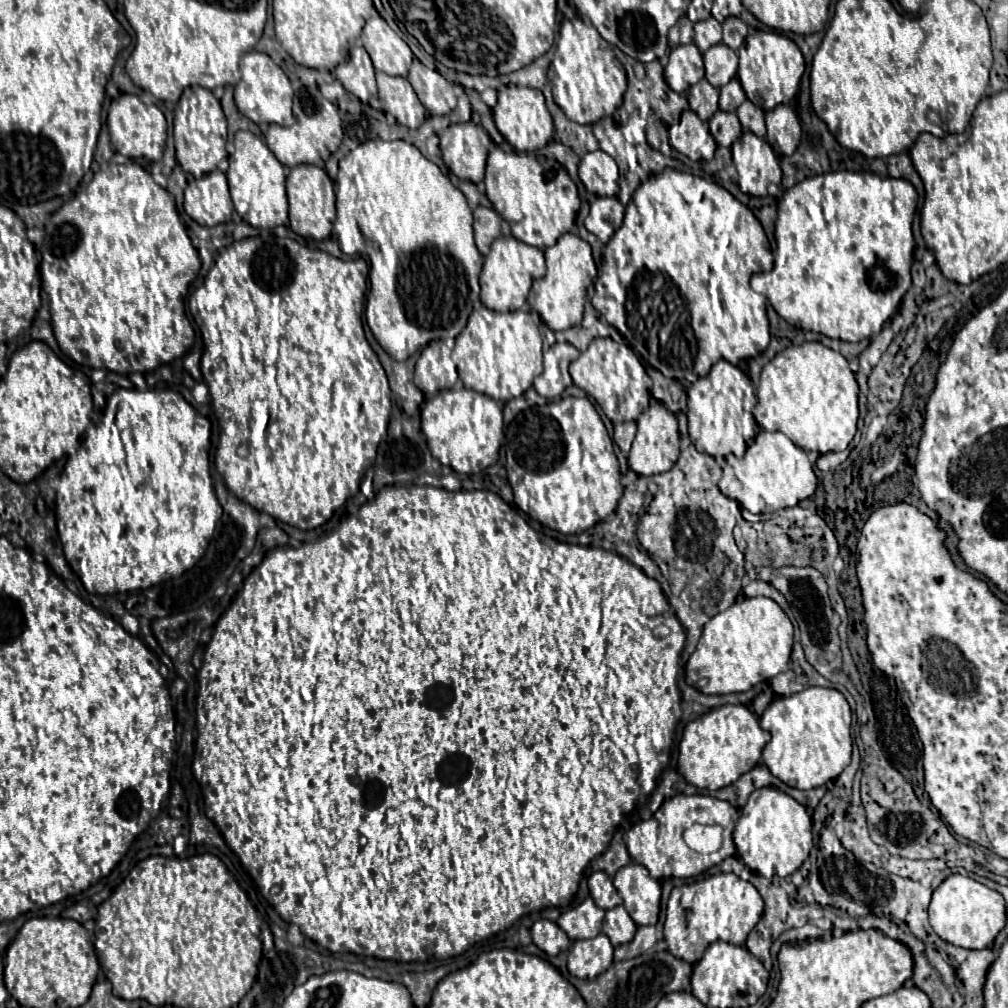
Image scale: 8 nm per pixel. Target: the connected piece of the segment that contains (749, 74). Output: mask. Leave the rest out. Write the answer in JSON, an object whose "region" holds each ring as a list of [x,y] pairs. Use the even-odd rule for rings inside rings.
{"region":[[[757,30],[745,38],[745,46],[741,46],[739,50],[737,78],[747,98],[765,110],[773,110],[773,106],[779,104],[789,104],[799,90],[799,80],[803,72],[805,60],[799,46],[779,32]]]}

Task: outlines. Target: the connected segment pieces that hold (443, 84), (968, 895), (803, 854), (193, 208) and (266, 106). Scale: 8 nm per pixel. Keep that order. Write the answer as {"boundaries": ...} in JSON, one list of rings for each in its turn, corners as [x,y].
{"boundaries":[[[[417,58],[411,64],[407,80],[413,90],[421,98],[421,104],[431,114],[451,114],[457,106],[457,98],[453,94],[453,86],[437,72],[423,66]]],[[[951,874],[933,892],[929,904],[929,922],[933,930],[953,946],[975,950],[991,948],[995,936],[1005,926],[1005,900],[999,892],[975,882],[969,876]]],[[[761,788],[755,790],[743,806],[741,818],[733,830],[733,842],[737,856],[751,870],[759,872],[765,878],[785,878],[795,872],[809,856],[809,850],[813,846],[811,816],[807,814],[805,806],[801,806],[789,794],[775,788]]],[[[213,170],[203,178],[191,178],[185,188],[185,212],[201,226],[229,222],[233,214],[233,202],[225,172]]],[[[257,50],[245,52],[241,56],[239,70],[241,70],[241,82],[243,82],[243,84],[237,84],[235,88],[235,104],[239,112],[257,124],[265,122],[265,124],[291,126],[295,122],[293,112],[291,112],[293,88],[285,72],[271,60],[271,56],[265,52],[257,52]]]]}

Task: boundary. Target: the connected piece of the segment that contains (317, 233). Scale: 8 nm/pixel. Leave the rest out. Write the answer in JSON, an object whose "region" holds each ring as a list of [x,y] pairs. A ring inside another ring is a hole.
{"region":[[[301,164],[291,168],[287,176],[287,199],[289,226],[295,234],[313,240],[325,240],[331,236],[333,220],[336,217],[336,196],[333,192],[333,182],[323,168],[313,164]]]}

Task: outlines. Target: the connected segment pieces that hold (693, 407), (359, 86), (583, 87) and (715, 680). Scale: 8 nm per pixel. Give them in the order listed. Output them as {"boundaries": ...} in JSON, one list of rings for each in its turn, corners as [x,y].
{"boundaries":[[[[719,360],[713,364],[711,372],[705,378],[693,382],[687,390],[687,418],[689,418],[689,438],[697,450],[707,452],[711,456],[743,456],[747,442],[741,428],[743,414],[743,398],[751,380],[727,360]]],[[[355,44],[349,50],[349,60],[341,62],[335,68],[335,76],[345,86],[345,90],[355,94],[363,102],[367,102],[371,96],[377,96],[375,70],[369,54],[361,44]]],[[[563,20],[559,42],[555,46],[555,58],[549,66],[547,77],[559,108],[579,124],[593,124],[603,116],[611,116],[621,106],[628,85],[625,70],[613,54],[611,44],[583,20],[581,34],[575,30],[571,20]]],[[[737,596],[735,604],[713,616],[705,626],[697,650],[685,666],[685,680],[703,694],[747,692],[757,682],[769,680],[789,668],[793,624],[777,602],[765,596]]]]}

